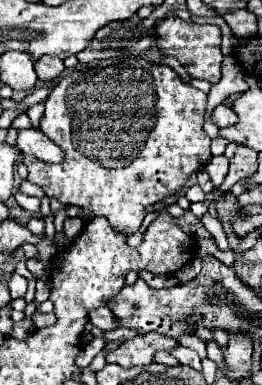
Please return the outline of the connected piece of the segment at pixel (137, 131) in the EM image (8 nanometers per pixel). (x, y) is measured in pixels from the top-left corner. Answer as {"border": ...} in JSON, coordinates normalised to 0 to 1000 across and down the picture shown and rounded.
{"border":[[[477,156],[462,166],[439,166],[439,171],[401,171],[401,177],[332,177],[332,182],[279,182],[263,192],[248,192],[225,218],[195,234],[187,255],[172,260],[172,296],[156,306],[156,343],[172,353],[187,353],[202,369],[218,369],[240,390],[248,390],[248,416],[233,426],[179,426],[179,421],[156,421],[141,410],[88,410],[88,426],[103,431],[111,442],[111,473],[126,478],[149,478],[172,504],[187,514],[218,514],[233,530],[248,535],[317,535],[332,545],[347,545],[363,561],[401,561],[424,582],[424,592],[447,603],[447,608],[469,608],[469,613],[500,613],[515,603],[531,603],[538,582],[546,582],[546,566],[553,566],[553,540],[622,519],[630,509],[645,504],[668,504],[676,494],[698,488],[698,478],[714,473],[714,462],[752,447],[760,436],[775,436],[798,410],[805,410],[805,395],[798,395],[798,374],[805,374],[805,358],[782,348],[775,338],[775,286],[782,286],[782,270],[790,270],[790,244],[775,244],[767,234],[737,229],[737,223],[714,223],[691,213],[691,203],[676,197],[676,187],[660,177],[645,177],[637,166],[569,166],[553,156]]]}

